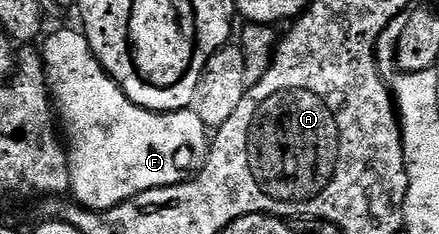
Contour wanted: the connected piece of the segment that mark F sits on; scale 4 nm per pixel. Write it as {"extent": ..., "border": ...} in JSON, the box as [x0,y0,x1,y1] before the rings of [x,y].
{"extent":[42,27,210,212],"border":[[[79,27],[60,28],[46,36],[43,37],[42,47],[44,74],[54,112],[66,141],[71,199],[92,212],[105,212],[151,188],[183,184],[189,173],[197,167],[198,158],[203,157],[210,147],[209,133],[198,114],[191,110],[151,112],[130,102],[130,98],[126,98],[126,94],[100,64],[99,58],[92,53],[87,36]]]}

